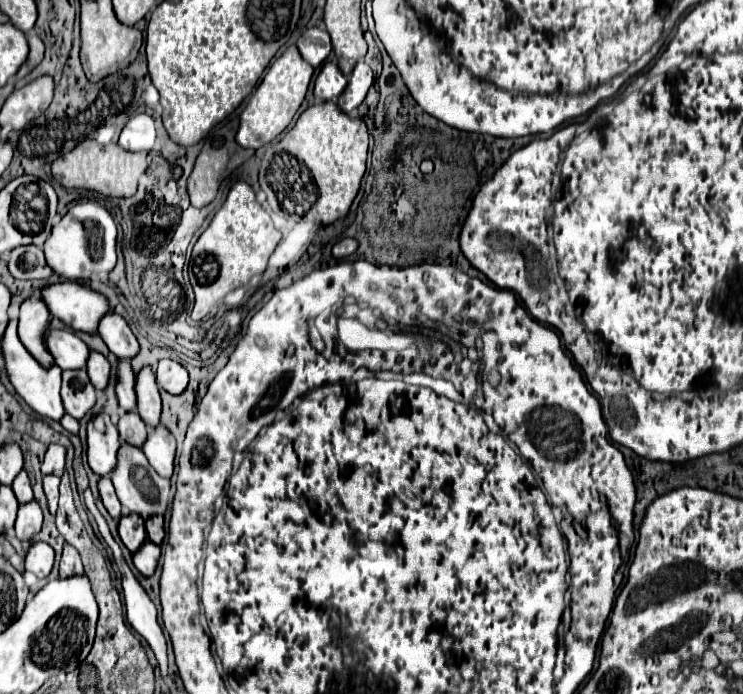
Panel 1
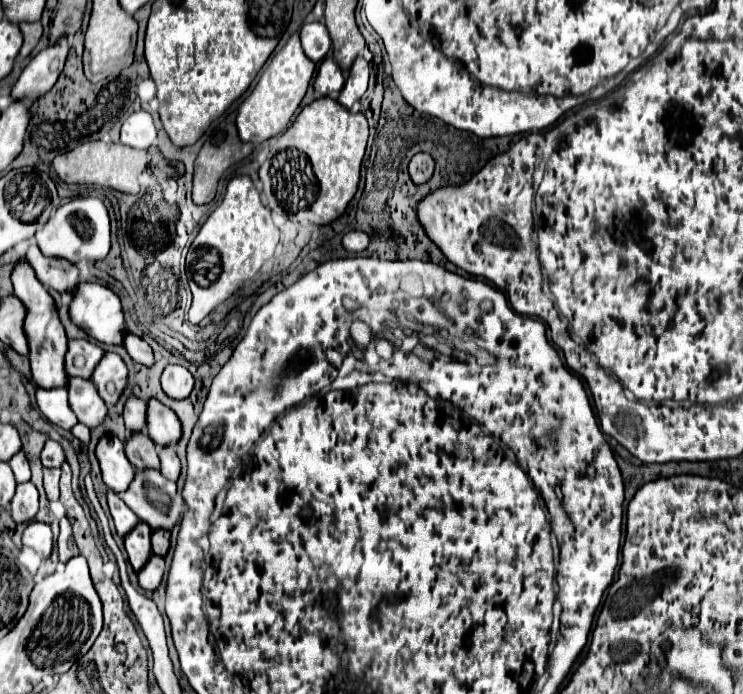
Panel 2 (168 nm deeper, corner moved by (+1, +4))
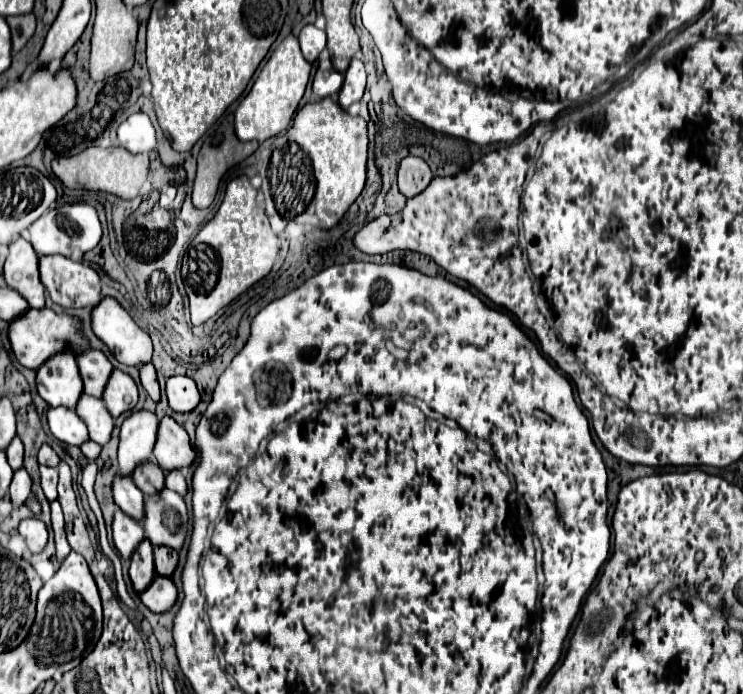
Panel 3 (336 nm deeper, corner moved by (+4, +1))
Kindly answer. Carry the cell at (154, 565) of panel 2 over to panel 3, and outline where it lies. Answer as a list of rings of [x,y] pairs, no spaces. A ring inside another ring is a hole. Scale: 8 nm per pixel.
[[[156,575],[152,579],[152,583],[140,593],[140,599],[142,603],[154,611],[154,613],[164,613],[168,611],[174,601],[178,597],[178,591],[176,591],[176,585],[168,579],[168,577],[162,577],[162,575]]]

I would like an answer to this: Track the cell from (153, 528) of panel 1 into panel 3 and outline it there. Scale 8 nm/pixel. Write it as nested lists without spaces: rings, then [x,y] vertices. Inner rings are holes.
[[[154,547],[154,563],[156,563],[156,573],[170,577],[176,563],[178,563],[178,551],[170,547]]]

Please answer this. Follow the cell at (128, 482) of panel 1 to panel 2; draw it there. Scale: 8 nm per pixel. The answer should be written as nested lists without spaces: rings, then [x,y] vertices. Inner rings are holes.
[[[137,470],[129,490],[119,496],[151,530],[173,530],[185,510],[177,484],[157,470]]]

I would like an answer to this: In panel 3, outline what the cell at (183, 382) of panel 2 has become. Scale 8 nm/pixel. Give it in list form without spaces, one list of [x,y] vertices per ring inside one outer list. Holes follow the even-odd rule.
[[[174,375],[166,381],[166,397],[174,411],[186,413],[192,411],[200,403],[200,393],[196,389],[196,383],[190,377]]]

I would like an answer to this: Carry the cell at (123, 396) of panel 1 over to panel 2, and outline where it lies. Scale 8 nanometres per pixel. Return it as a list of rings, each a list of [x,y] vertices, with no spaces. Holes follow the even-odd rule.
[[[129,398],[127,404],[125,404],[125,410],[123,410],[123,418],[125,418],[125,428],[129,434],[135,434],[135,432],[143,432],[145,430],[145,412],[147,412],[147,404],[139,398]]]

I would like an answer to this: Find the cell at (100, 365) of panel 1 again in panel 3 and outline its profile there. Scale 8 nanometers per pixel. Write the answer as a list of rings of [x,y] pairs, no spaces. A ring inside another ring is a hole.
[[[114,369],[106,387],[104,387],[104,393],[102,393],[102,401],[106,405],[106,409],[110,411],[110,415],[116,419],[120,413],[132,409],[138,401],[138,389],[136,389],[136,383],[134,379],[120,371],[120,369]]]

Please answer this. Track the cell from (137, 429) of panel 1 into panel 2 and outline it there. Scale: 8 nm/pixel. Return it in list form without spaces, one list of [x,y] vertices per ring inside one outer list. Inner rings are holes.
[[[145,432],[129,436],[129,440],[125,444],[125,454],[137,470],[149,470],[149,468],[159,470],[157,446],[153,444],[153,440],[149,440],[149,436]]]

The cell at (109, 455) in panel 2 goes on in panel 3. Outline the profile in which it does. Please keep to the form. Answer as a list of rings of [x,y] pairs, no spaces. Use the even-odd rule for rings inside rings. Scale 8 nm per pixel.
[[[116,475],[112,481],[112,495],[114,503],[130,517],[142,519],[142,507],[144,507],[144,493],[134,485],[130,475]]]

